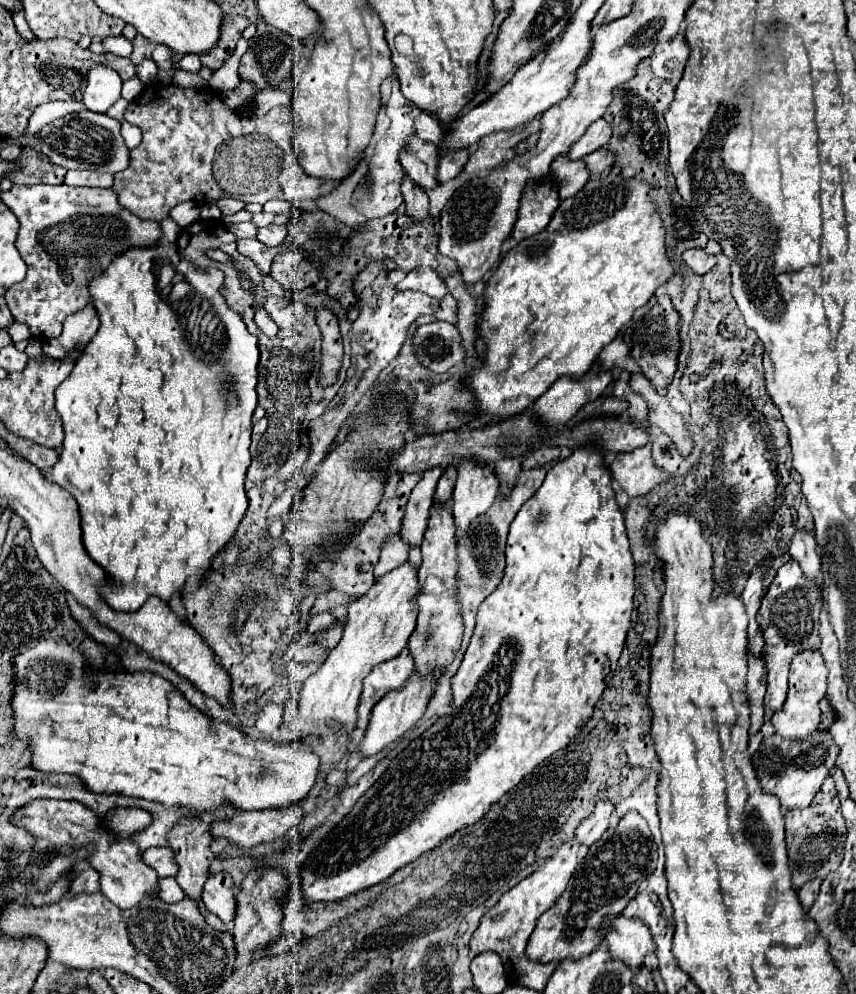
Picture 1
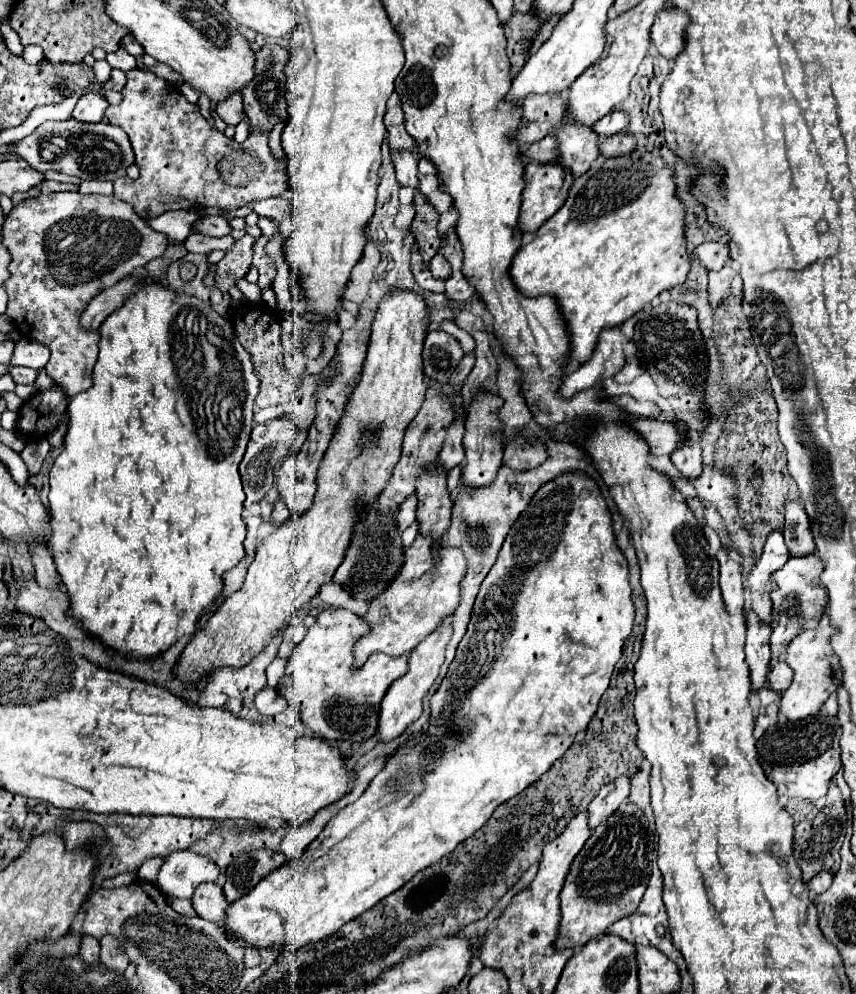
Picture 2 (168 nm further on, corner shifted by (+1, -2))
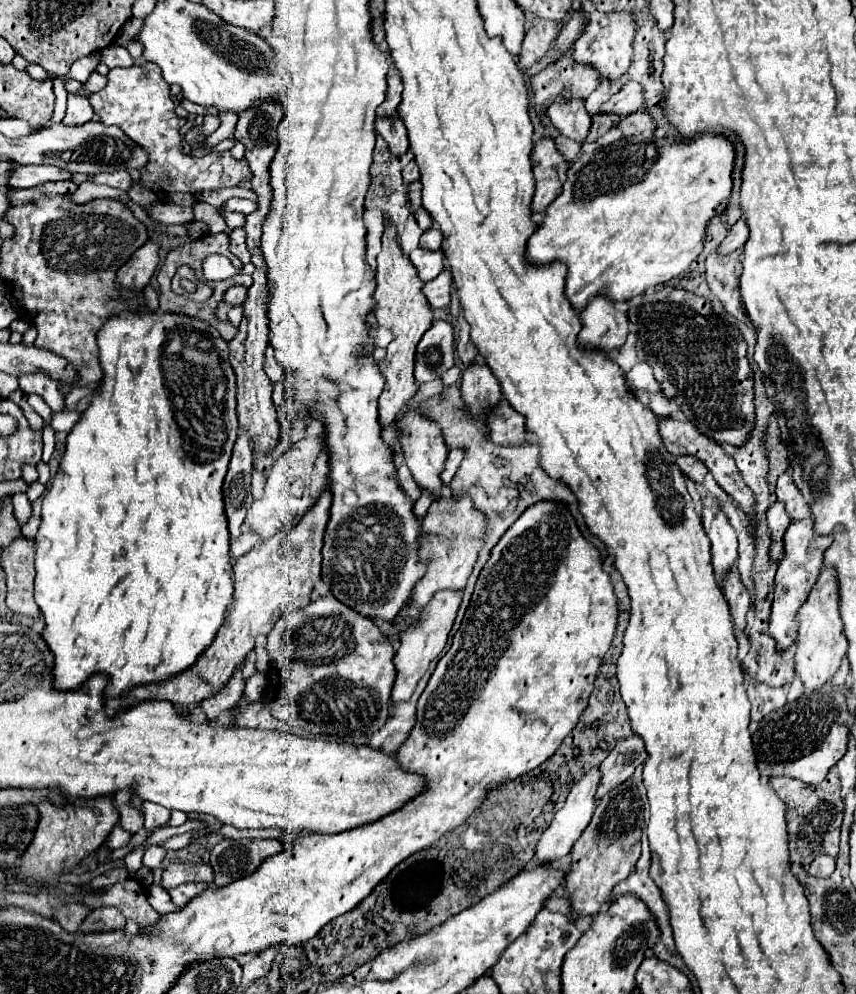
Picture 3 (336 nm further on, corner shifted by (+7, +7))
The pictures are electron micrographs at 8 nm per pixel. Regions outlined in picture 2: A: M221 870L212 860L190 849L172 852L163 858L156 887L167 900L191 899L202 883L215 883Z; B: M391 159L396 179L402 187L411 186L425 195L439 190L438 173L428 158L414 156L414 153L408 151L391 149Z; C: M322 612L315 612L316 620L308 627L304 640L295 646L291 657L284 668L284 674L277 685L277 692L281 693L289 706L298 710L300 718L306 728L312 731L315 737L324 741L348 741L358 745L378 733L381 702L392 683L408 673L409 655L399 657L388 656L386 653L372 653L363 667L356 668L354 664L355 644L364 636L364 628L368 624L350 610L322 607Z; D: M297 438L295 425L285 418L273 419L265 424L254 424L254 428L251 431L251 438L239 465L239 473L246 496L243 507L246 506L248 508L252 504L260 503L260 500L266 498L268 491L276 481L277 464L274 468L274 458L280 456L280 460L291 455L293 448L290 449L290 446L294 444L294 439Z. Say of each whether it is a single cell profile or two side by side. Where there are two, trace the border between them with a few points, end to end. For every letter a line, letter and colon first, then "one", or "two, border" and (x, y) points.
A: one
B: two, border (419, 157), (417, 173), (416, 189)
C: one
D: one

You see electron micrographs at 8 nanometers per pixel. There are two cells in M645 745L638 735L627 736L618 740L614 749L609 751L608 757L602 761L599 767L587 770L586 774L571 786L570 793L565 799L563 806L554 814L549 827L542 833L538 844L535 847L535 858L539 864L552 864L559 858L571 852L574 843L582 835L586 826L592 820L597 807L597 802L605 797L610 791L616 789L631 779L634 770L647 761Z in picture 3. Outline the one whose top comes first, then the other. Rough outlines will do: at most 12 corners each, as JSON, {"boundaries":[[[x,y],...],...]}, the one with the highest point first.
{"boundaries":[[[638,735],[618,740],[599,766],[595,801],[647,761]],[[599,767],[571,786],[535,847],[539,864],[571,852],[592,820]]]}

